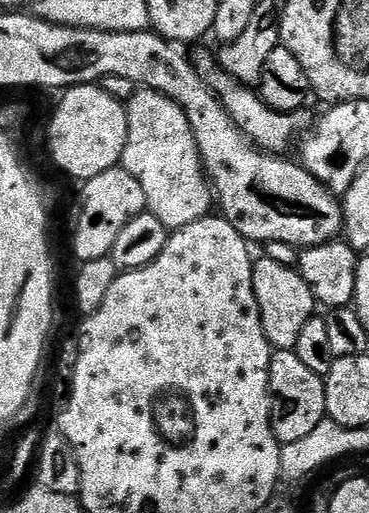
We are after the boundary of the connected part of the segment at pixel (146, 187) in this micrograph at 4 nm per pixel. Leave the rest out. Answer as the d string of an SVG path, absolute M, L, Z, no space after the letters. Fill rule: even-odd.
M134 89L127 103L127 144L120 165L143 187L146 211L171 232L195 224L210 213L209 205L214 205L191 124L183 108L159 92Z

